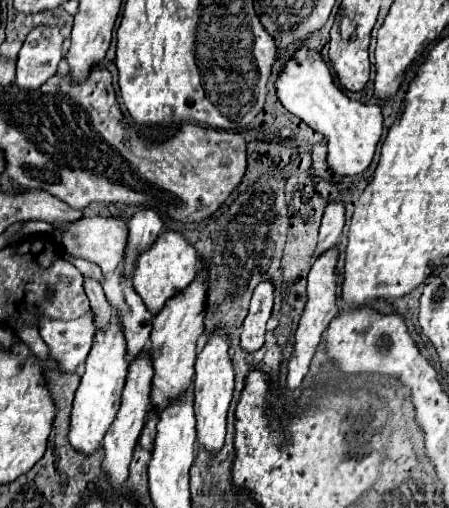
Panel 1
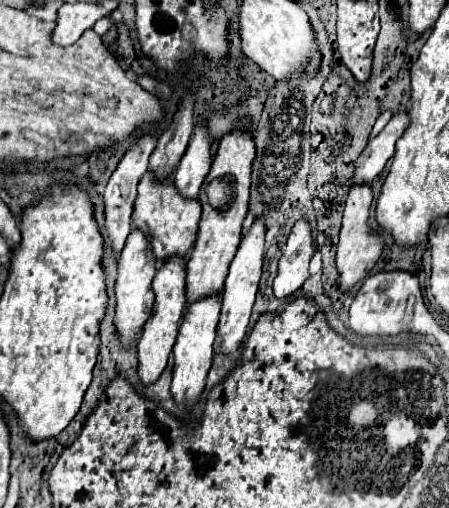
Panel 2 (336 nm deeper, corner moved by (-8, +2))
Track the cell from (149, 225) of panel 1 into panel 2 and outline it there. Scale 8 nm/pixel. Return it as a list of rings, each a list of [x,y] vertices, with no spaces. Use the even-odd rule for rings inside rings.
[[[196,126],[194,138],[190,140],[180,164],[174,172],[174,186],[184,198],[198,198],[200,186],[210,172],[212,164],[212,144],[208,140],[208,128]]]

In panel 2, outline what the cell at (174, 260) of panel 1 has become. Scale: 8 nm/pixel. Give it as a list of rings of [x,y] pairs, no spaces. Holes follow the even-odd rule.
[[[146,172],[138,184],[138,196],[134,202],[134,212],[132,212],[132,228],[140,230],[148,238],[156,260],[164,264],[172,256],[186,258],[190,254],[198,236],[200,212],[202,212],[200,202],[182,198],[176,192],[170,178],[166,182],[156,182],[152,174]]]

